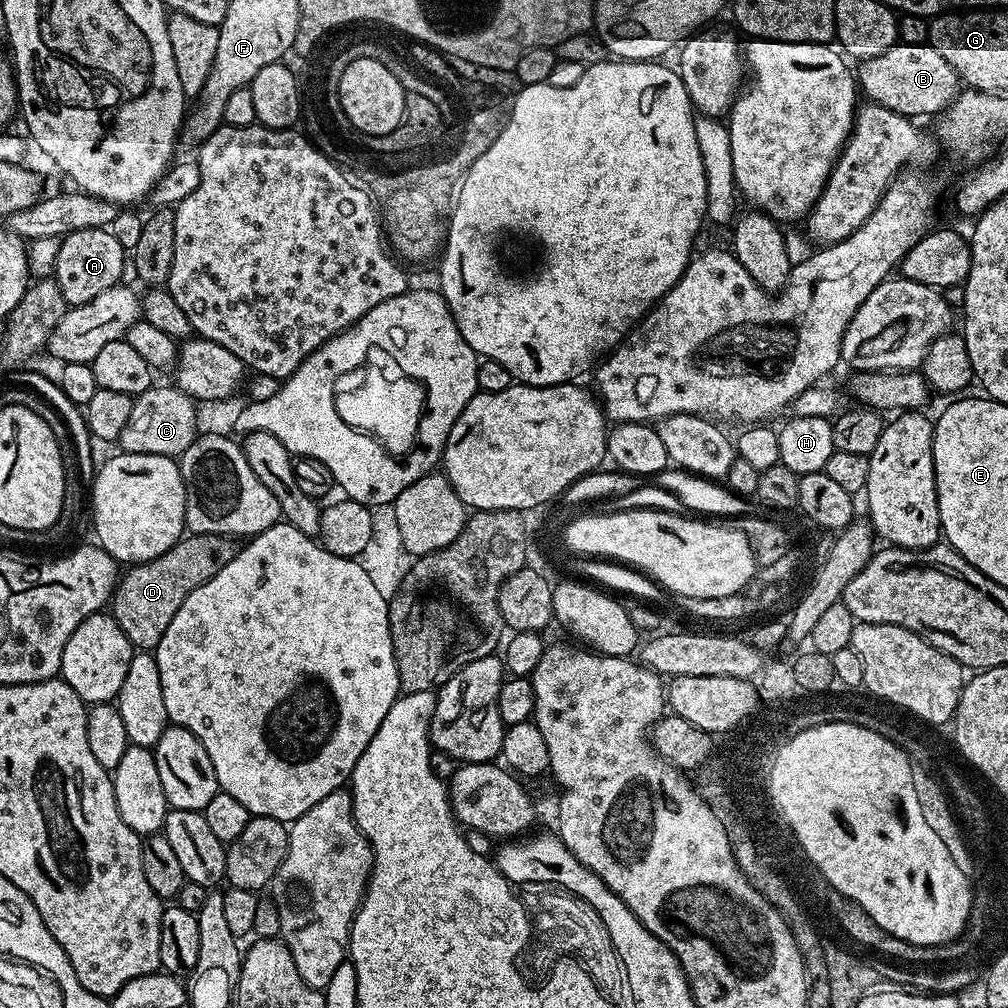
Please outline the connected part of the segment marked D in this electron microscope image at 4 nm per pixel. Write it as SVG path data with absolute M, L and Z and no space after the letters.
M218 534L185 535L177 544L170 546L166 554L154 558L145 564L133 564L121 575L116 591L110 601L110 615L118 622L122 634L132 643L136 650L154 650L158 642L162 642L162 634L166 634L166 626L174 622L174 614L178 614L178 606L198 590L226 562L236 557L238 544L231 536Z

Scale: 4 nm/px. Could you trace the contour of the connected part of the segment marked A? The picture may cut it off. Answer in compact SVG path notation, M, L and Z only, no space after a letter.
M107 227L74 230L60 240L54 277L69 306L84 304L103 291L117 287L121 283L120 275L124 272L124 264L126 268L124 244L112 230Z

